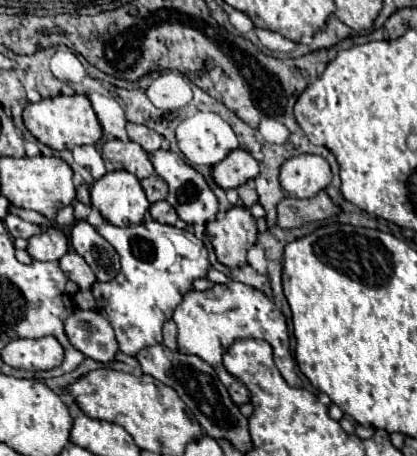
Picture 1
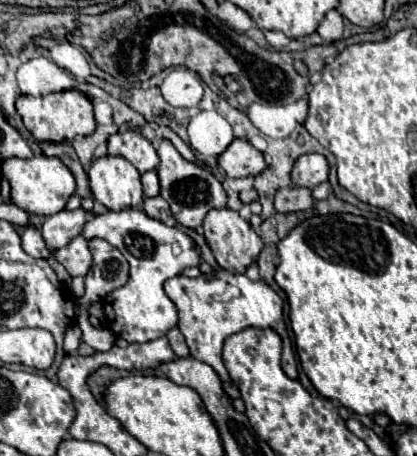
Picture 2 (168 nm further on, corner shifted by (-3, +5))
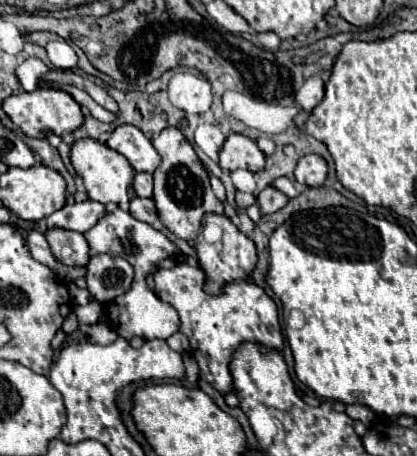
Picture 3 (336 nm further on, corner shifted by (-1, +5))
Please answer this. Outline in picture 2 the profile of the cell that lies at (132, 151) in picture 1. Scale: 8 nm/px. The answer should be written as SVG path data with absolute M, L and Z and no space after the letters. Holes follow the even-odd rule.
M124 130L124 132L112 134L108 138L108 154L124 156L138 168L140 174L144 174L148 170L156 170L160 164L160 158L158 158L152 142L134 130Z

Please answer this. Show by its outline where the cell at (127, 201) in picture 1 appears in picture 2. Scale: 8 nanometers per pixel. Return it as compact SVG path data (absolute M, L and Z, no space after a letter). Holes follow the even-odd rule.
M110 154L94 158L88 178L94 200L102 202L108 210L140 208L144 202L140 172L126 158Z

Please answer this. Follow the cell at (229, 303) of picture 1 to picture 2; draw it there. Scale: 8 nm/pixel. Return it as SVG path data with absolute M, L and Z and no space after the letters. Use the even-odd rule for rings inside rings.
M200 274L198 278L174 276L164 282L164 292L178 308L178 318L180 318L178 328L186 338L190 356L212 366L214 372L220 376L223 386L230 382L230 378L226 368L222 366L222 344L228 336L250 326L272 328L274 332L280 334L280 338L284 340L284 372L290 378L298 378L296 358L294 358L284 316L282 316L284 302L266 282L262 280L252 282L244 274Z

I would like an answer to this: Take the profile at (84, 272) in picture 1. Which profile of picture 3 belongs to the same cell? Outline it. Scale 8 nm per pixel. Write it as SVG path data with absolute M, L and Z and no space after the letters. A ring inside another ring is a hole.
M52 228L46 230L46 240L58 262L66 266L86 266L90 260L90 248L80 232Z

